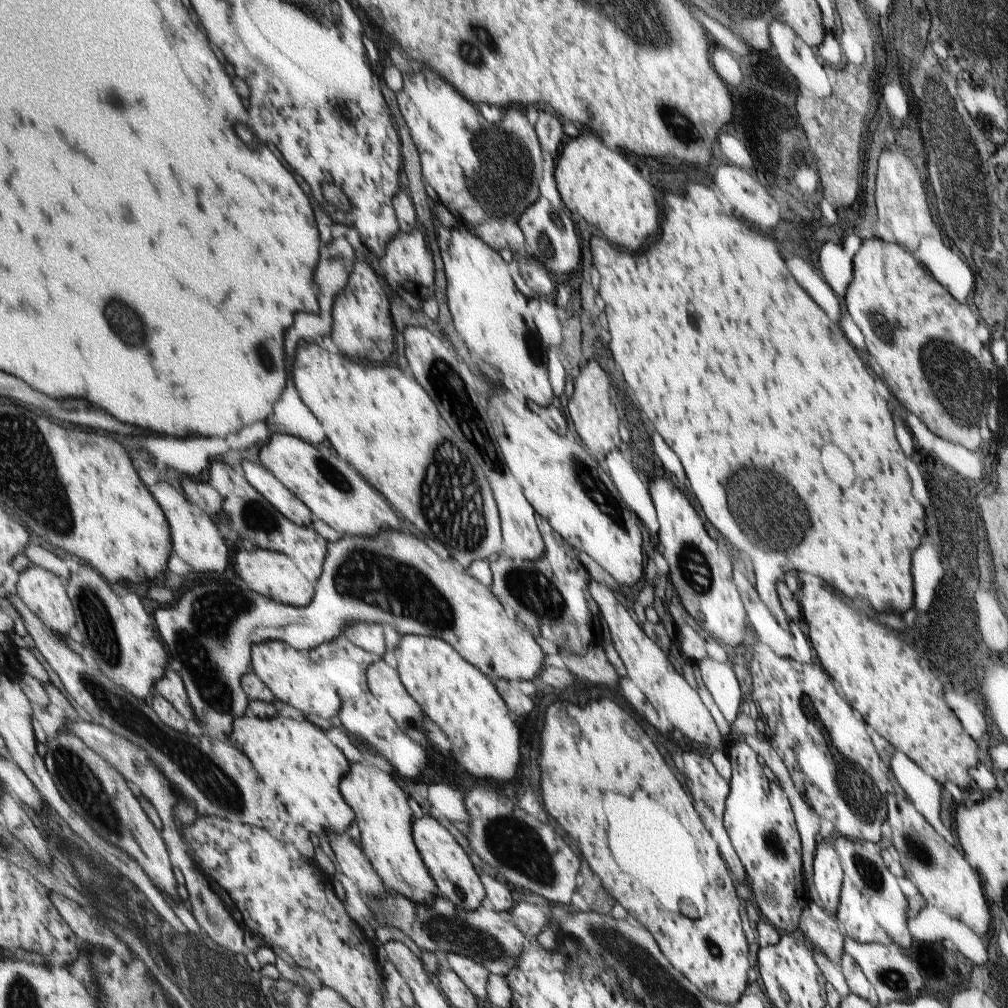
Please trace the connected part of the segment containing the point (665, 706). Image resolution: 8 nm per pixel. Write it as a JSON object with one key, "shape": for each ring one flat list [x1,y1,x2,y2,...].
{"shape":[[591,580,589,591,592,598,599,606,601,616,606,620,610,629,610,638,614,643,622,662,625,664,628,677,632,679,638,688,648,697,650,704,654,706,657,713,663,716,666,722,671,722,676,730,680,730,690,740,704,744,715,751,725,751,722,742,722,734,716,728,716,722,708,708,696,694,696,690,688,684,680,675,668,656,644,633,643,629,630,616,630,612,620,604,620,600,610,592,606,586]]}

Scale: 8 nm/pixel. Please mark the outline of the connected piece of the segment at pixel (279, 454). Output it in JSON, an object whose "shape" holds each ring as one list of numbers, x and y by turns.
{"shape":[[275,433,260,454,260,462,270,469,288,488,297,494,312,510,316,518,324,520,329,526,342,533,343,536,358,535,371,537,382,532,384,528,400,528,398,516,390,514,388,502,380,496,374,486,358,476,348,462,342,460,338,450,332,444,317,444,288,433]]}

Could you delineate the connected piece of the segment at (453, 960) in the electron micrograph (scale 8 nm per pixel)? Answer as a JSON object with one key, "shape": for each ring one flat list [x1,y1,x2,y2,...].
{"shape":[[454,952,445,954,445,963,456,972,460,980,475,994,476,998,488,1000,487,978,490,973,489,970,472,959]]}

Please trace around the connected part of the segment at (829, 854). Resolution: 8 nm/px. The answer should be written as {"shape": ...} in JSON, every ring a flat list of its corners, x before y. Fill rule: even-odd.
{"shape":[[818,842,813,862,813,881,821,898,822,908,836,914,844,871,840,857,834,850,834,843]]}

